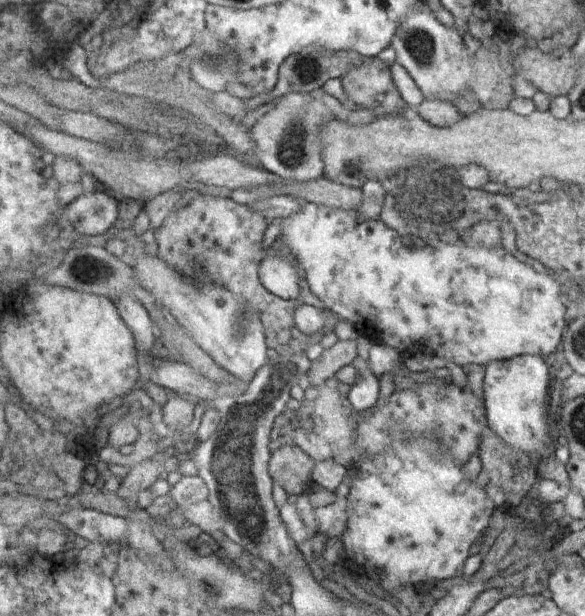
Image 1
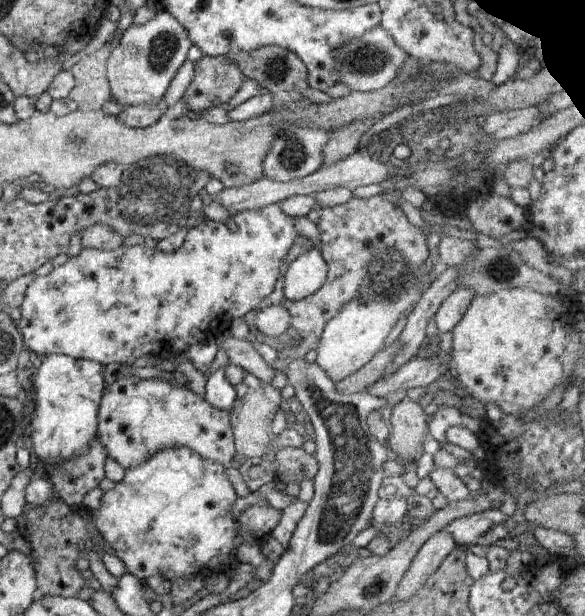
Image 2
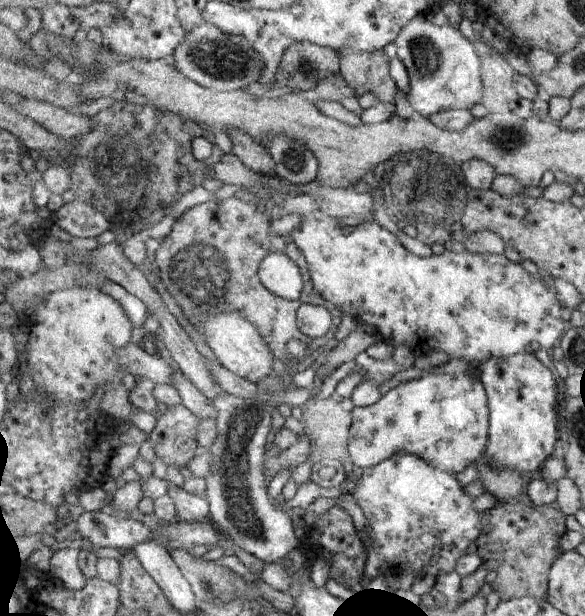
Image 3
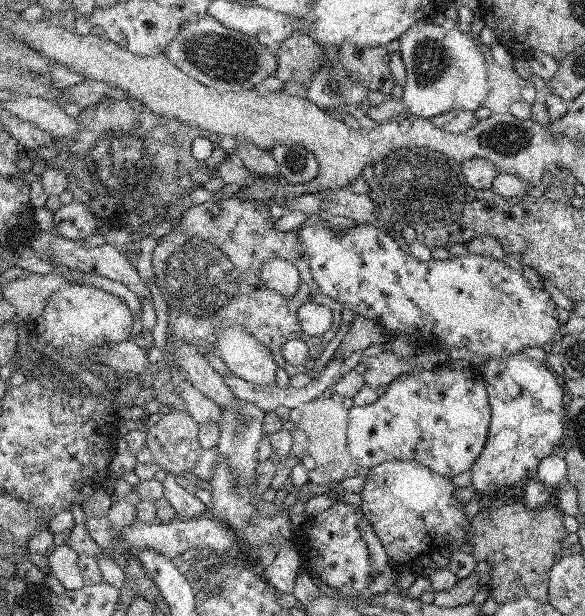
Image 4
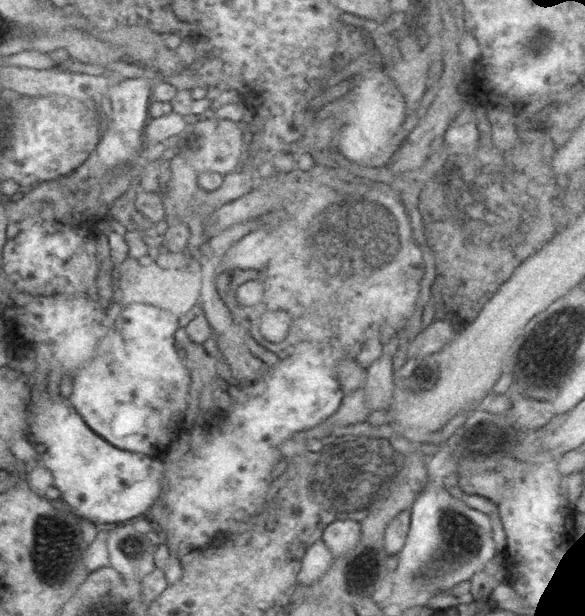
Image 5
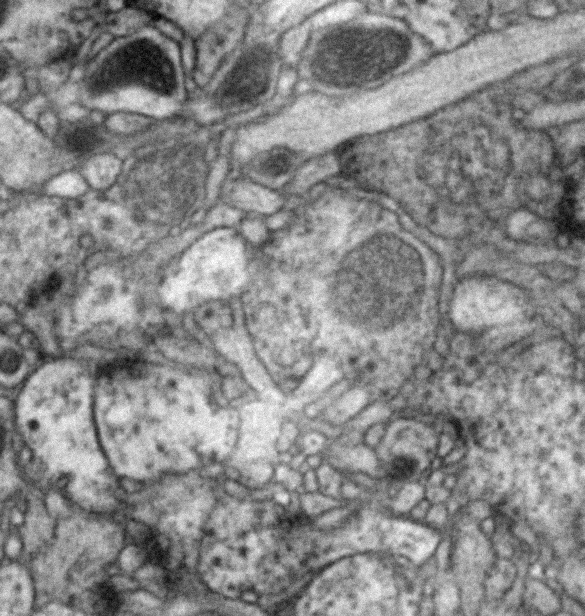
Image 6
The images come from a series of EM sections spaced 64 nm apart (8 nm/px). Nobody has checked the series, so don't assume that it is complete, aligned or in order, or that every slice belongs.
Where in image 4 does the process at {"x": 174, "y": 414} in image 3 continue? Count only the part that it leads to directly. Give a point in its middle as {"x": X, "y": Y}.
{"x": 174, "y": 443}

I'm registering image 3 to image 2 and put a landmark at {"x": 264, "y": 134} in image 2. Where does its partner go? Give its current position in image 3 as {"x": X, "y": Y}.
{"x": 320, "y": 134}

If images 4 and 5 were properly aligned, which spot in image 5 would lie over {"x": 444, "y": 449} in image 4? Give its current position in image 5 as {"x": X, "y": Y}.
{"x": 102, "y": 390}

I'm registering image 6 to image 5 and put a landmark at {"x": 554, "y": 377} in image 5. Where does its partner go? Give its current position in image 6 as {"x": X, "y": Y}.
{"x": 334, "y": 41}

